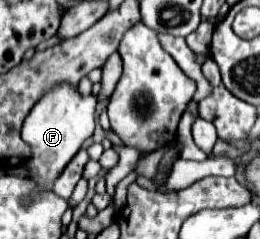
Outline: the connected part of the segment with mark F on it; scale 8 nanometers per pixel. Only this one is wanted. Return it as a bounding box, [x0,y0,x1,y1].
[21,83,95,189]

